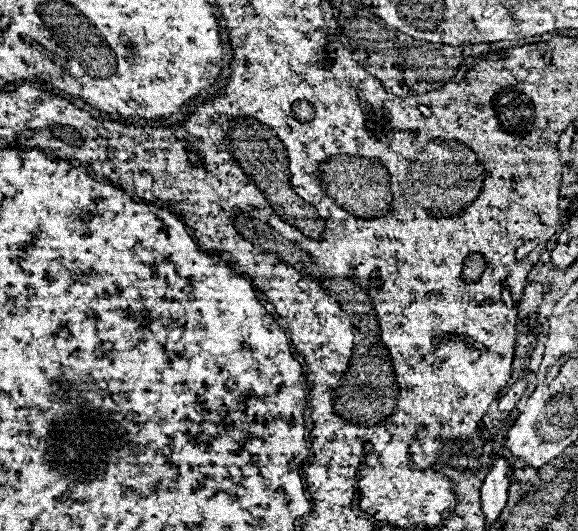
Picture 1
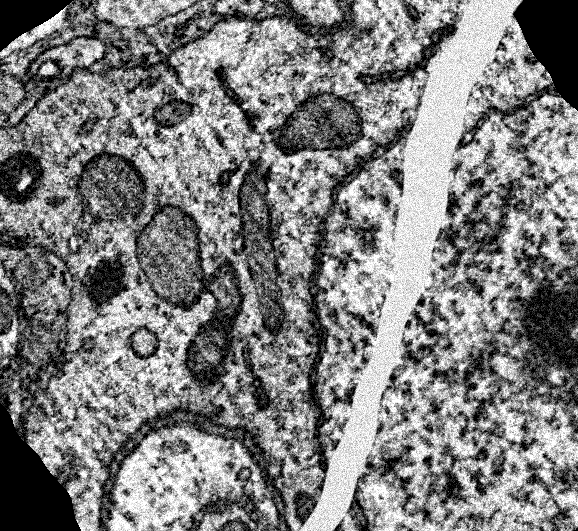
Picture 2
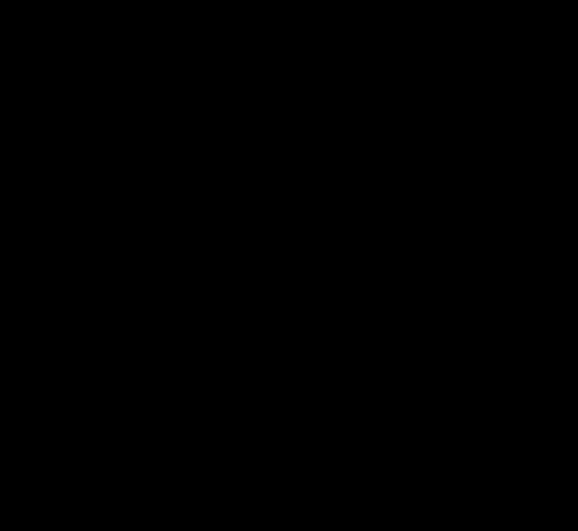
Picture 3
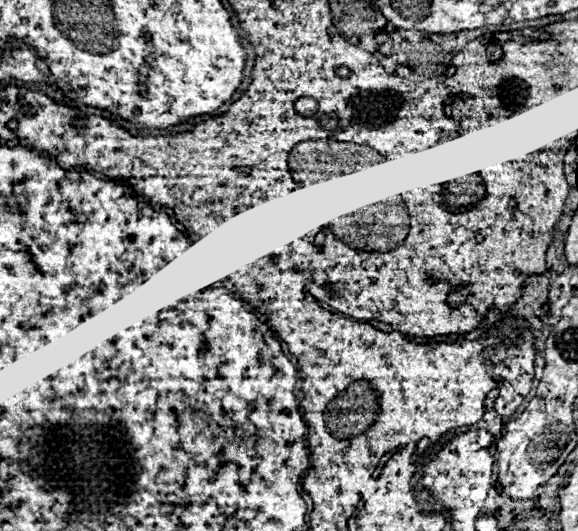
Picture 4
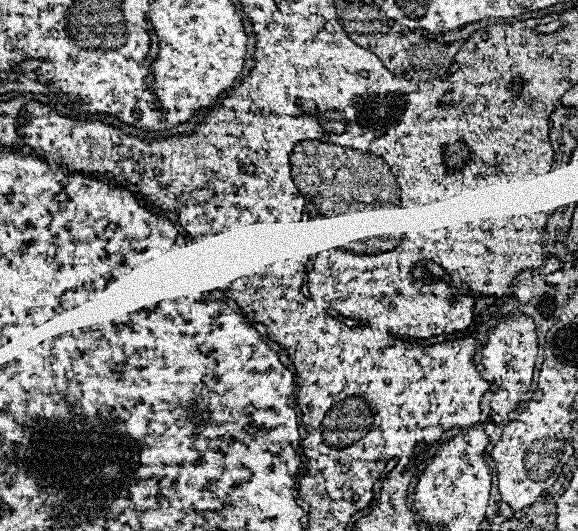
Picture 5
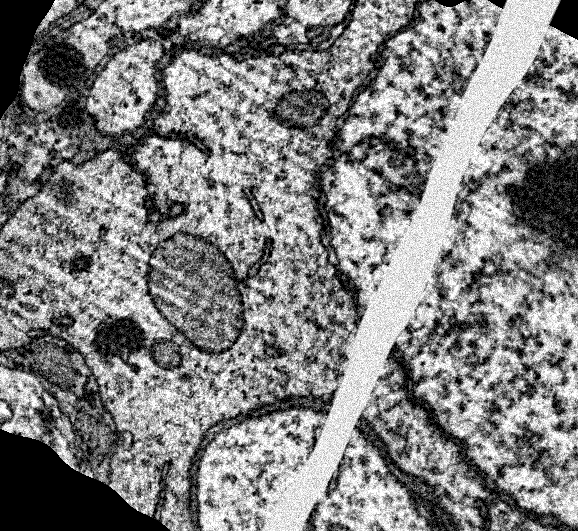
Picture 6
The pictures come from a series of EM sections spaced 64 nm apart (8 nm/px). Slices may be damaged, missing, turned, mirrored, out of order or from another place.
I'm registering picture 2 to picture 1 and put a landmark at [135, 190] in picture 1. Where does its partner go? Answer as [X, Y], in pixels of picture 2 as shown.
[312, 430]

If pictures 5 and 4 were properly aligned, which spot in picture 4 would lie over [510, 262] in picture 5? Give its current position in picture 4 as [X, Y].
[513, 265]

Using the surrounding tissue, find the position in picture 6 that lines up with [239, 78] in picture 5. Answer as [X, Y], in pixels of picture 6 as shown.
[232, 426]

